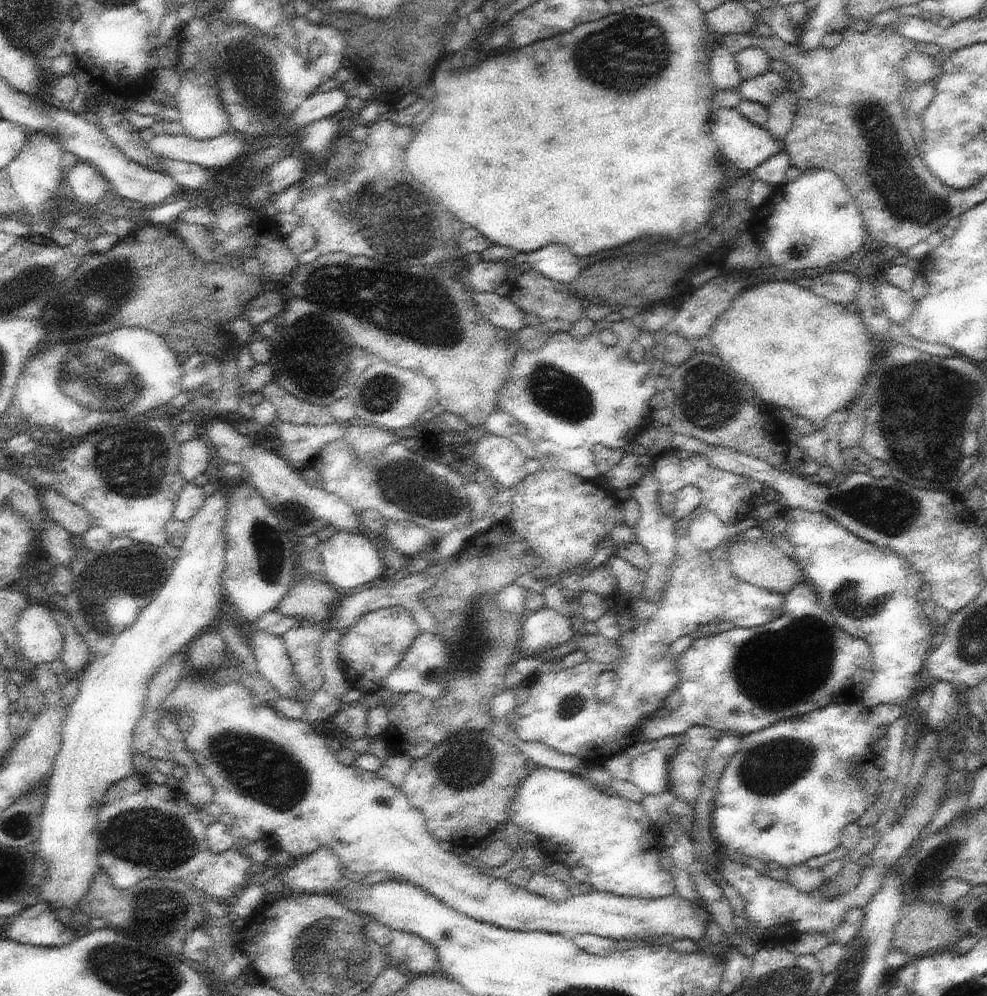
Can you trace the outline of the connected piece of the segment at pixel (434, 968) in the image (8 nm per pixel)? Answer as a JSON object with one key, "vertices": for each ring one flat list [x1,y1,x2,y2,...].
{"vertices":[[399,930,390,931,388,963,395,963,400,970,407,971,412,978,420,974,440,971,440,960,436,948,416,934]]}

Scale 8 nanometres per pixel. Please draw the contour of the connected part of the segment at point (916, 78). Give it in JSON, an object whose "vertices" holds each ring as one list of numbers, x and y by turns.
{"vertices":[[917,49,904,58,902,72,904,72,909,82,921,85,928,83,928,80,938,80,942,76,943,70,933,56]]}

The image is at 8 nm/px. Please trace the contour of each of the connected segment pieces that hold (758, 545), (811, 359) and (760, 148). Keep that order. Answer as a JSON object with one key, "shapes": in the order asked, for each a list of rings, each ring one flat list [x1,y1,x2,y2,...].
{"shapes":[[[766,535,756,539,748,539,744,536,740,542,732,542,728,546,728,560,730,570,736,578,754,584,754,586,760,586,760,588,768,588,772,592,780,592,780,594,787,595,794,586,798,586,802,580,806,579,798,561,787,556]],[[789,281,766,282,742,291,716,320,709,339,720,358,754,388,768,408,792,410,797,417,811,420,819,429,826,424,830,414,850,409,864,387,873,359,872,336,861,314]],[[737,107,718,108,713,113,711,124,712,136,718,147,718,154,722,161,731,162,746,173,753,173,755,168,782,152,782,142,774,138,766,127,762,128,757,124,752,124]]]}

